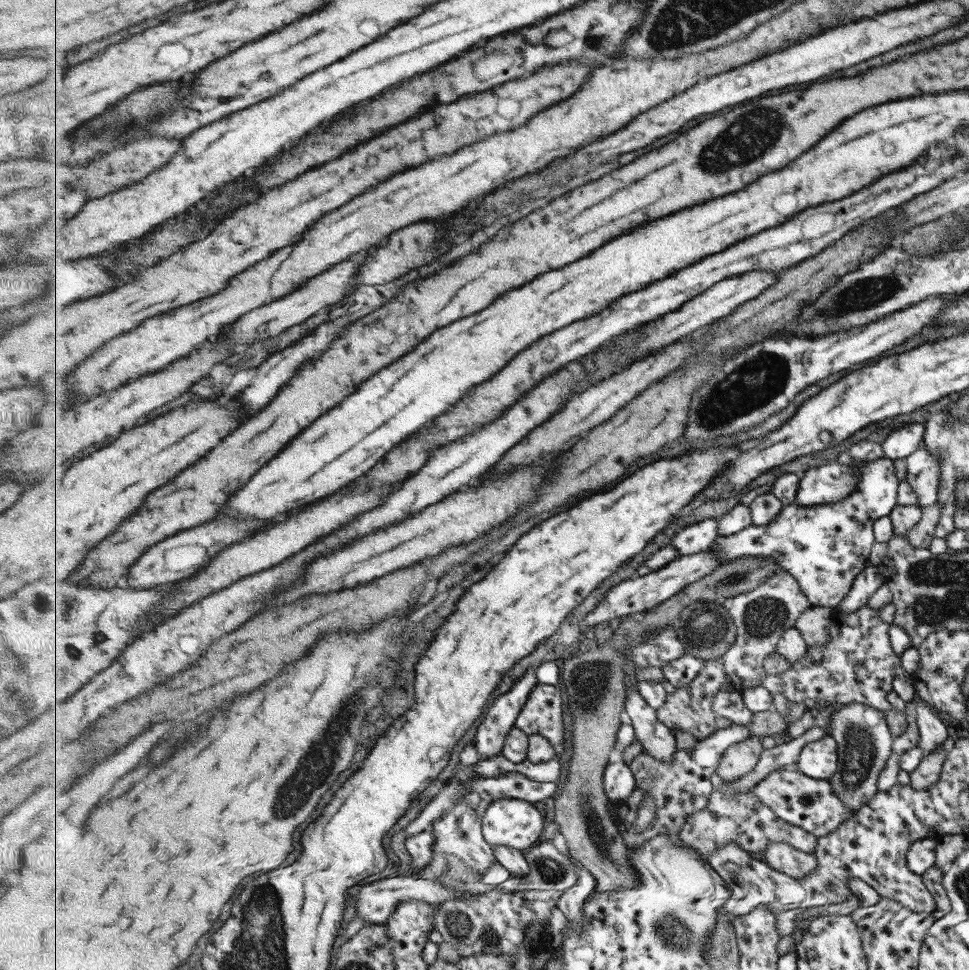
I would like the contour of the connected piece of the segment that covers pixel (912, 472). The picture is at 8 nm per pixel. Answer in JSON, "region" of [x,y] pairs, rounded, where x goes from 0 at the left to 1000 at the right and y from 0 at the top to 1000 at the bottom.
{"region":[[[951,456],[933,474],[935,481],[934,495],[947,512],[946,522],[951,525],[954,522],[966,519],[966,506],[970,501],[967,469],[963,469],[959,463],[955,463]]]}

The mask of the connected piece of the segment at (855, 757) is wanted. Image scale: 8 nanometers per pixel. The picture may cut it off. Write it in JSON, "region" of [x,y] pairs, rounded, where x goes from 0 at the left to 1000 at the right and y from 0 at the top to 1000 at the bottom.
{"region":[[[879,724],[868,727],[862,735],[858,735],[853,748],[858,751],[857,759],[864,765],[866,793],[864,798],[853,804],[872,832],[884,833],[893,829],[906,814],[905,801],[920,777],[921,757],[912,741],[912,734],[907,731]]]}

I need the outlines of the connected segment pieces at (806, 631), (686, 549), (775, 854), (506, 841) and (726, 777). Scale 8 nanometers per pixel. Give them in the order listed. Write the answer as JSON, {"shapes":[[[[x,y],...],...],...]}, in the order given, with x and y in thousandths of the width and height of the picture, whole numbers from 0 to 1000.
{"shapes":[[[[839,624],[831,629],[822,641],[822,648],[833,661],[834,666],[849,666],[856,660],[854,647],[860,631],[857,626]]],[[[731,535],[705,545],[693,558],[693,565],[704,573],[728,570],[742,555],[742,538]]],[[[796,867],[785,885],[796,895],[800,894],[802,897],[822,906],[833,904],[839,900],[839,896],[843,895],[841,880],[825,876],[812,868]]],[[[517,824],[508,827],[498,843],[499,863],[509,873],[525,872],[543,877],[558,864],[562,843],[549,827],[538,824]]],[[[776,759],[755,767],[748,773],[740,798],[746,805],[752,806],[767,802],[782,790],[788,773],[784,759]]]]}

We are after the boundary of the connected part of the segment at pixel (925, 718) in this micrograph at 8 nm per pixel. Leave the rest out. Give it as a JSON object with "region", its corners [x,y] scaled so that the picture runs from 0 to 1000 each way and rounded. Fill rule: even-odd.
{"region":[[[942,721],[942,724],[947,751],[946,769],[953,776],[961,775],[973,768],[973,765],[978,765],[980,754],[973,747],[967,732],[950,722]]]}

